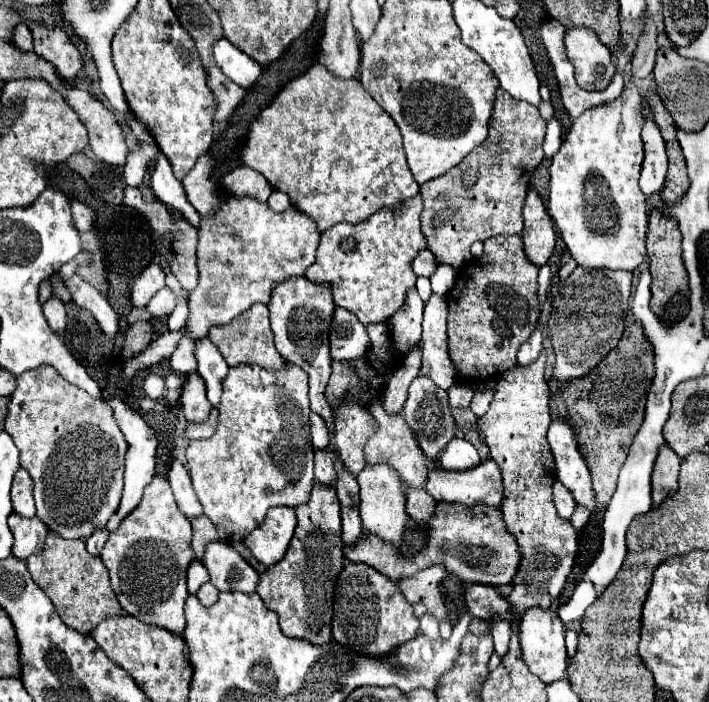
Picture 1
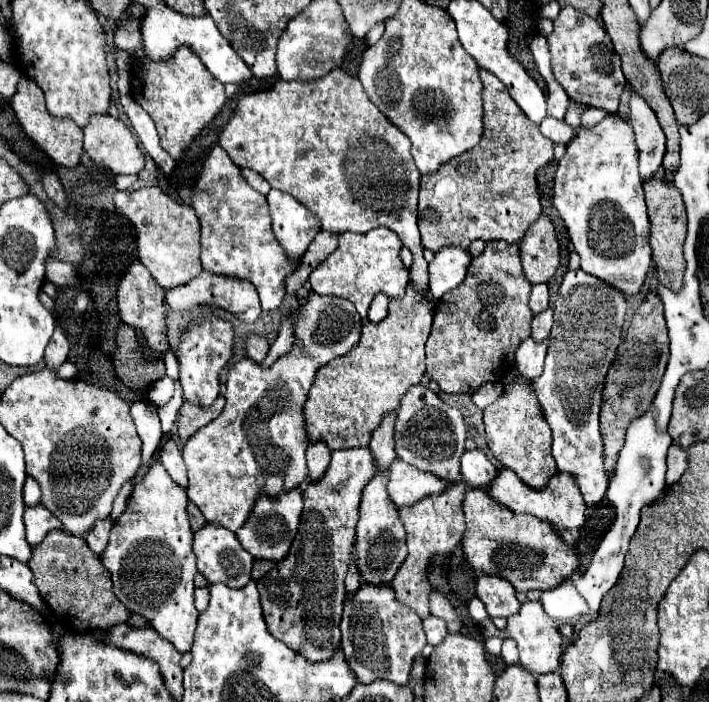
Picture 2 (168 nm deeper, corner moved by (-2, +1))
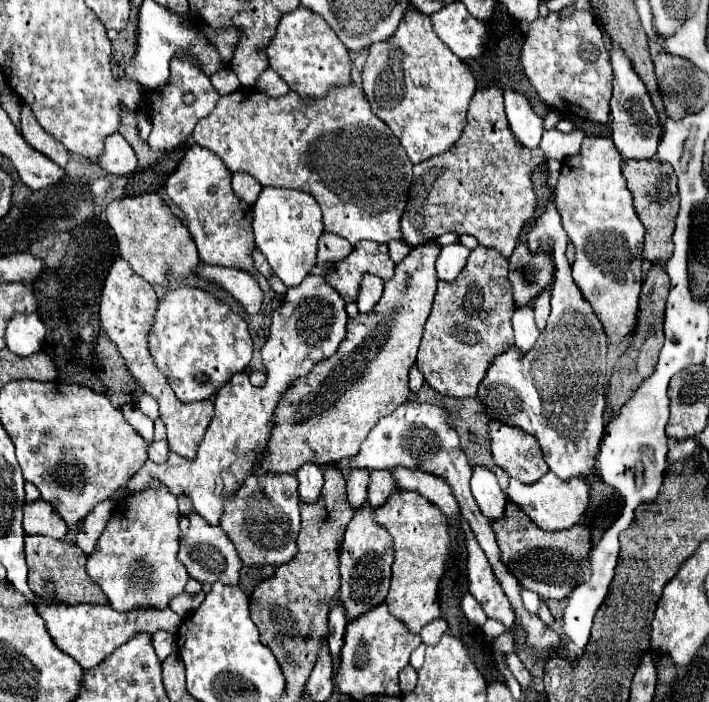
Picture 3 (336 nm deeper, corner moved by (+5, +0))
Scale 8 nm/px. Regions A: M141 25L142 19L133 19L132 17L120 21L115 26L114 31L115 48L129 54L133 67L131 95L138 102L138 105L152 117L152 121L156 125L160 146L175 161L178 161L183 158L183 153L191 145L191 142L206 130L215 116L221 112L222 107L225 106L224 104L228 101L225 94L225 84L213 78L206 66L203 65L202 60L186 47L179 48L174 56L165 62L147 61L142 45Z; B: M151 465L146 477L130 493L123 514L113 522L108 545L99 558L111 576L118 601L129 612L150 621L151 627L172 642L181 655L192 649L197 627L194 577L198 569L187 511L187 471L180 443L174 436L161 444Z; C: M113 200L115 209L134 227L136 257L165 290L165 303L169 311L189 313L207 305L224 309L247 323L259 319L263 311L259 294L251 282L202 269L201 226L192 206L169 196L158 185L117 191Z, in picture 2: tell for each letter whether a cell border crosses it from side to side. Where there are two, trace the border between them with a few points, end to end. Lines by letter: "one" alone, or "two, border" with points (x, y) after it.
A: one
B: two, border (157, 456), (167, 473), (184, 489)
C: two, border (203, 269), (185, 283), (165, 291)

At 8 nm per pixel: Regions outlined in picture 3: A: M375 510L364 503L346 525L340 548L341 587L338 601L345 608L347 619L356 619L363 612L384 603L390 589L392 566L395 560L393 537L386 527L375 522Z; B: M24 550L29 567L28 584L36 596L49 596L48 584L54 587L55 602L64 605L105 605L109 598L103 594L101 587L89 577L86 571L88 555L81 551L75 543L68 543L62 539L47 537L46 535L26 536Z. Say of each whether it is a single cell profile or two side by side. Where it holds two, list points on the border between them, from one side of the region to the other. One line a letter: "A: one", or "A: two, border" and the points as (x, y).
A: one
B: one

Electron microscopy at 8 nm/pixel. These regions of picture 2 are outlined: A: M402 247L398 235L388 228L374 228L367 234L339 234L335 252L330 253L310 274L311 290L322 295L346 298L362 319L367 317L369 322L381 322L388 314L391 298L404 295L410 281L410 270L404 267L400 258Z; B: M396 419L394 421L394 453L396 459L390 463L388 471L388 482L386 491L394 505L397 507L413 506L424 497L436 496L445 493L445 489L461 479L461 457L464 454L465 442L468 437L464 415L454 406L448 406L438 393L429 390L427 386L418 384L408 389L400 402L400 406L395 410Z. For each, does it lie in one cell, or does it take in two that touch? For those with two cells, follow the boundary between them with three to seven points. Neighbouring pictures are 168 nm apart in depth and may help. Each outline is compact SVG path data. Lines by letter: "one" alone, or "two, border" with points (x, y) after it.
A: two, border (390, 298), (384, 292), (378, 292), (369, 304), (367, 316)
B: two, border (396, 459), (405, 461), (417, 469), (436, 474), (440, 478), (444, 478), (452, 483)

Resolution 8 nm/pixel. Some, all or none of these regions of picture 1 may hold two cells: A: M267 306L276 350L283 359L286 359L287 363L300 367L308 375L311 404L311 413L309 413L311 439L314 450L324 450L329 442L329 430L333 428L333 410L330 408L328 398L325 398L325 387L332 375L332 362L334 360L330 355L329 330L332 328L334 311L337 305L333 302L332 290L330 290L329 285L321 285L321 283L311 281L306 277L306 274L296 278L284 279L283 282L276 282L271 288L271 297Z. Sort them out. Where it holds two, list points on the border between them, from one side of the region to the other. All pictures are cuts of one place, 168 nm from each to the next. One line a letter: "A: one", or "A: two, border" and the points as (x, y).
A: two, border (311, 412), (314, 411), (329, 429)

